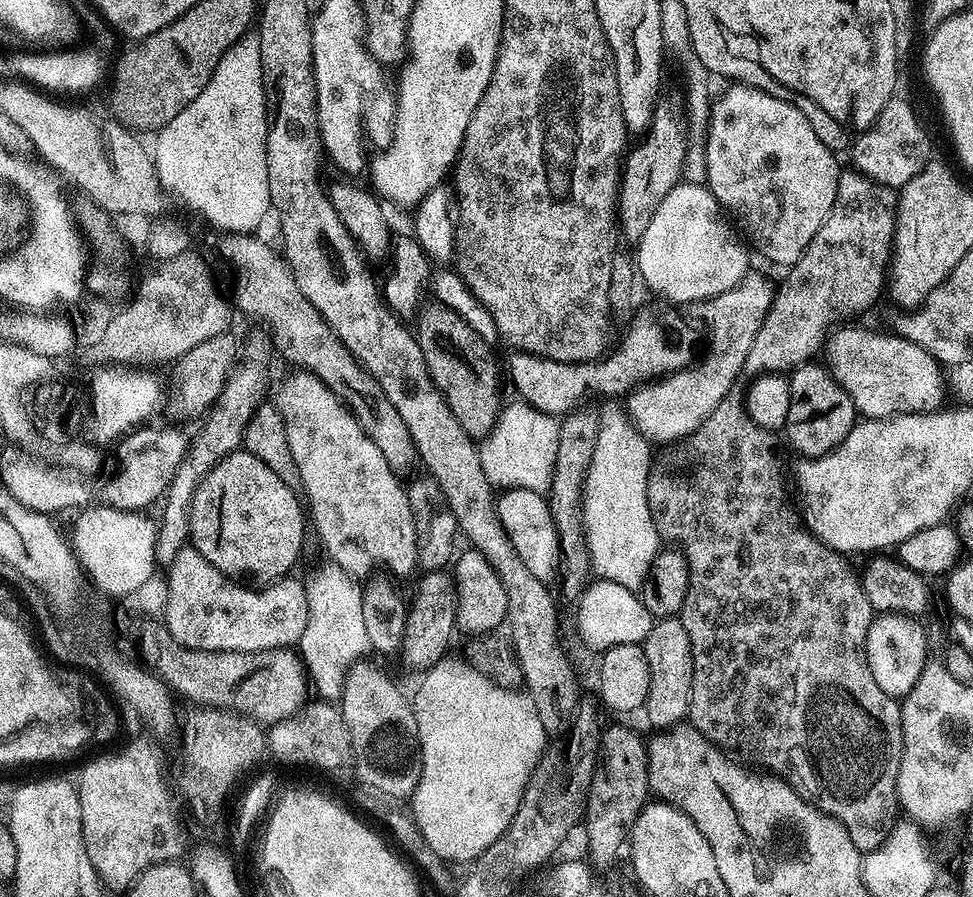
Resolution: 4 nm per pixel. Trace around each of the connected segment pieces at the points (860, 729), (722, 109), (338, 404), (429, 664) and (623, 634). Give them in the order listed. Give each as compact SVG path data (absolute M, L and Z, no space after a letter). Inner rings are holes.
M736 390L714 406L711 416L690 436L672 442L664 452L652 461L648 471L648 505L652 521L661 541L675 546L688 564L688 589L678 619L686 626L690 638L690 650L694 658L694 674L690 682L690 706L687 723L696 728L711 744L752 766L759 766L795 786L800 795L811 804L830 814L846 826L846 834L854 846L867 854L874 851L888 837L888 832L898 819L896 779L902 758L902 718L897 697L887 696L874 682L874 674L864 653L868 629L874 619L874 609L866 598L861 577L848 565L849 557L826 546L815 534L804 527L797 505L788 497L788 484L784 481L784 468L776 453L777 433L758 426L750 418L746 400Z
M733 83L717 100L715 97L714 103L711 105L708 130L703 145L706 154L706 174L708 175L706 187L712 191L714 198L720 203L721 209L731 217L735 227L743 233L746 240L746 235L748 235L747 243L753 249L756 247L772 264L784 264L783 266L796 264L798 258L802 258L806 246L810 246L810 238L814 238L814 234L818 234L822 222L826 222L826 214L830 214L830 206L834 206L834 198L838 194L838 178L842 171L842 165L836 161L837 153L828 148L826 142L822 142L822 138L818 138L818 134L814 134L814 126L810 126L810 118L806 118L806 114L802 114L802 110L798 110L798 106L794 106L782 98L774 98L749 84Z
M313 372L293 373L285 378L274 403L286 428L294 466L298 466L311 527L316 527L328 551L327 559L351 574L364 572L375 564L385 564L392 572L413 571L416 521L405 485L400 485L401 477L382 458L382 450L364 433L352 416L352 409Z
M447 571L425 572L419 577L412 604L407 605L404 617L404 635L400 637L399 658L405 660L416 674L423 674L449 655L448 643L456 628L456 589Z
M597 579L581 593L583 596L576 612L576 628L583 644L596 654L608 651L614 645L643 643L652 629L654 617L641 603L639 595L628 587L621 581Z

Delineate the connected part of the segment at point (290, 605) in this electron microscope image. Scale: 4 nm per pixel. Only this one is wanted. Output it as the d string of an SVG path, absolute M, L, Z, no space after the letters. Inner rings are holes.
M186 546L167 565L168 597L162 623L187 648L211 652L261 652L299 645L307 620L305 581L285 578L260 587L245 586L228 579L210 566L202 554Z

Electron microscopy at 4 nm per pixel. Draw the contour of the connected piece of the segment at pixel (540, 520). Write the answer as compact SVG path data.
M511 488L499 493L496 501L498 518L510 538L514 542L514 550L518 550L518 558L534 578L545 582L559 577L562 572L562 557L560 554L560 535L554 526L554 518L550 514L547 499L541 493L525 488Z

